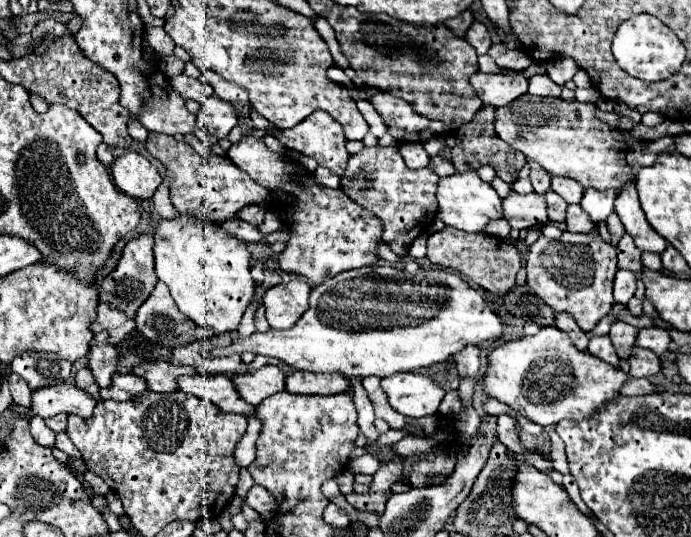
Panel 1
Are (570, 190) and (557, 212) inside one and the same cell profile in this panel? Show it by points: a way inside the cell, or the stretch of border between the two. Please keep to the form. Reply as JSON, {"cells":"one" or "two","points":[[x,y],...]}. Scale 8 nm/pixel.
{"cells":"two","points":[[551,190],[558,193],[558,195],[560,195],[560,197],[562,197],[562,199],[569,204]]}

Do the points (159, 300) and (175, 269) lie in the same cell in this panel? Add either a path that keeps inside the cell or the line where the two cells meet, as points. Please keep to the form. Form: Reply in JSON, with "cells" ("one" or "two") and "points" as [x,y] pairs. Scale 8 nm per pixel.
{"cells":"two","points":[[159,280],[167,285],[172,299],[174,299],[175,304],[178,306],[179,312],[182,312],[183,316],[195,321],[195,324],[207,328]]}

